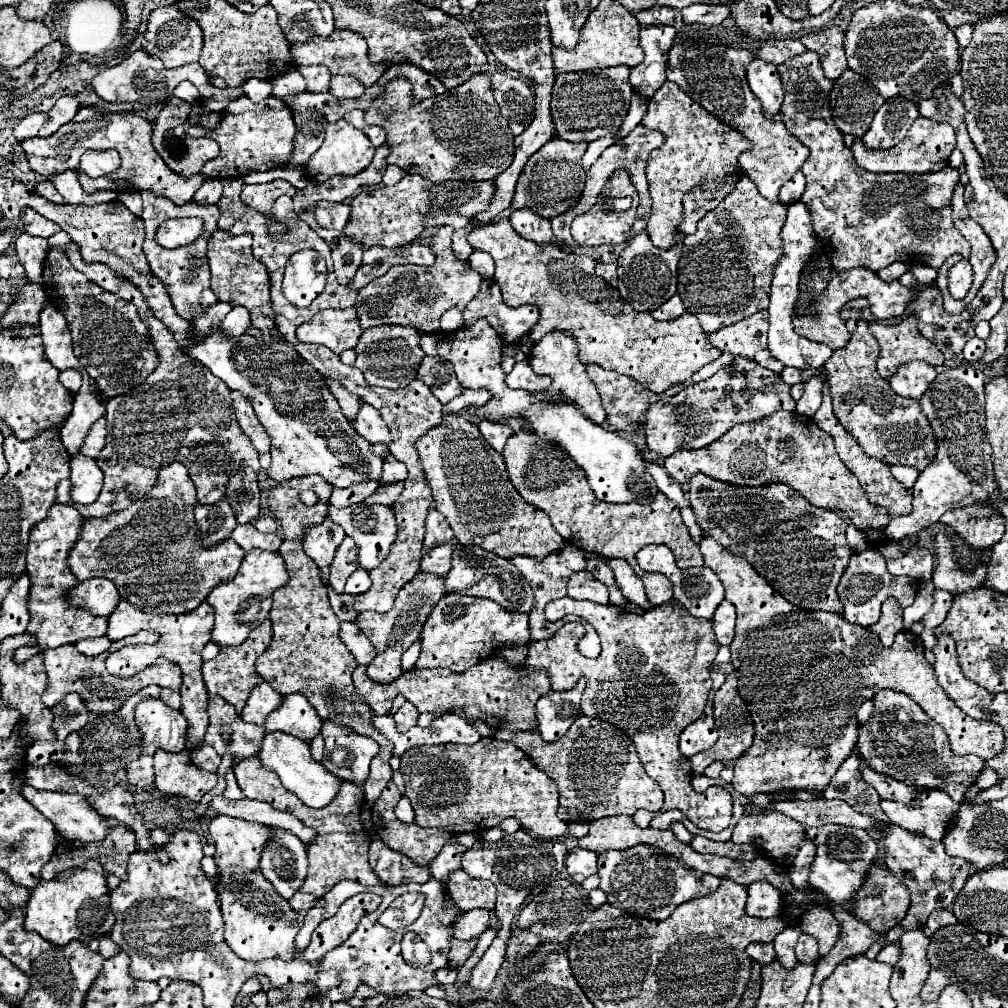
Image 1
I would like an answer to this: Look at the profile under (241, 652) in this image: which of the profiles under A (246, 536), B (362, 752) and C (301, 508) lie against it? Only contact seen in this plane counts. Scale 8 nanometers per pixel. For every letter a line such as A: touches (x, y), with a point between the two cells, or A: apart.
A: apart
B: apart
C: touches (263, 651)

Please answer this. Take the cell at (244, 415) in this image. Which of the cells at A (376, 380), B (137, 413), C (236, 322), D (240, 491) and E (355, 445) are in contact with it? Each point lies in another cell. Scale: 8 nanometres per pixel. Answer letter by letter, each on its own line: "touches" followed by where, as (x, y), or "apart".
A: apart
B: touches (239, 425)
C: apart
D: apart
E: touches (256, 415)

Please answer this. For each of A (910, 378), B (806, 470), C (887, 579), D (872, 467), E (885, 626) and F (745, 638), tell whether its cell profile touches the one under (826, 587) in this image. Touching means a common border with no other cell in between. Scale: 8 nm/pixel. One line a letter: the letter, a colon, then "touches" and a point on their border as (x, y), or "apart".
A: apart
B: touches (765, 485)
C: touches (838, 584)
D: apart
E: apart
F: touches (767, 581)

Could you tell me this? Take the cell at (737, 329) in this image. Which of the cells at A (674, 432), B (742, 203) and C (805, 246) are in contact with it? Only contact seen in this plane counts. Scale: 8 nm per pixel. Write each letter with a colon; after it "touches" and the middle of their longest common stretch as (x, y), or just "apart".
A: touches (744, 357)
B: touches (737, 321)
C: touches (767, 328)

